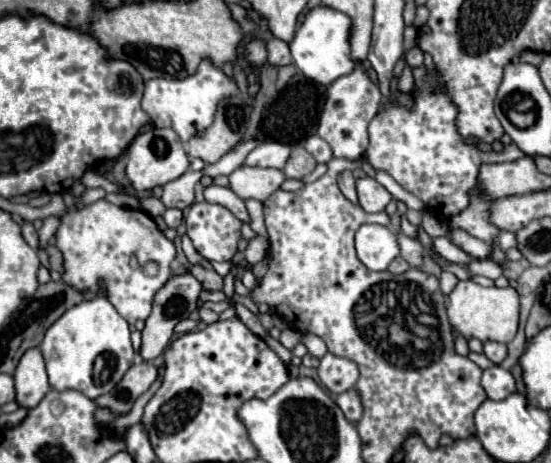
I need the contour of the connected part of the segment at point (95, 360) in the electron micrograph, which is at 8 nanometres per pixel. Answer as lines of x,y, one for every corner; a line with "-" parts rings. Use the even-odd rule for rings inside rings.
107,297
85,299
67,309
45,333
39,351
47,365
49,383
57,391
75,389
95,399
109,393
131,367
135,351
129,323
117,313

